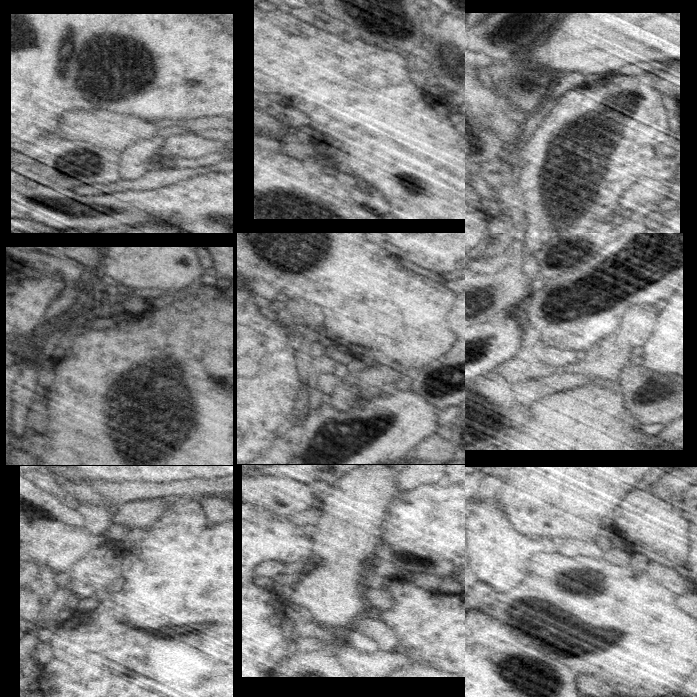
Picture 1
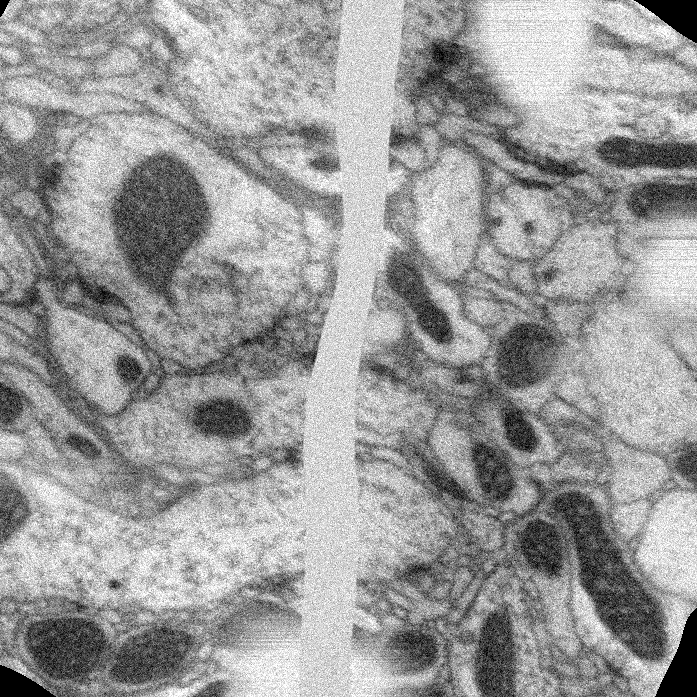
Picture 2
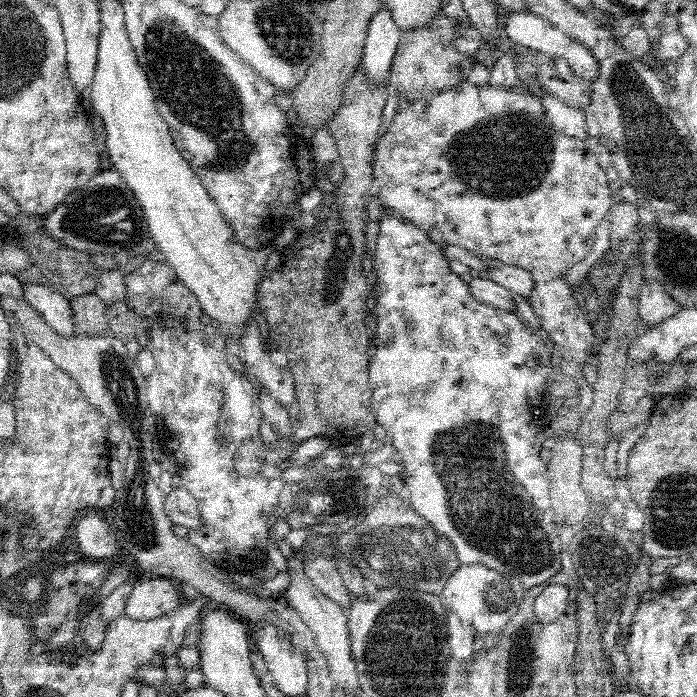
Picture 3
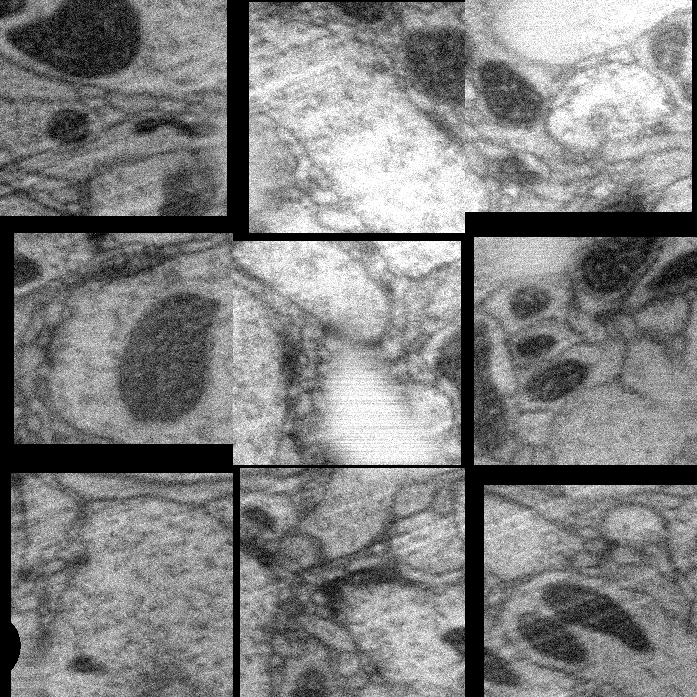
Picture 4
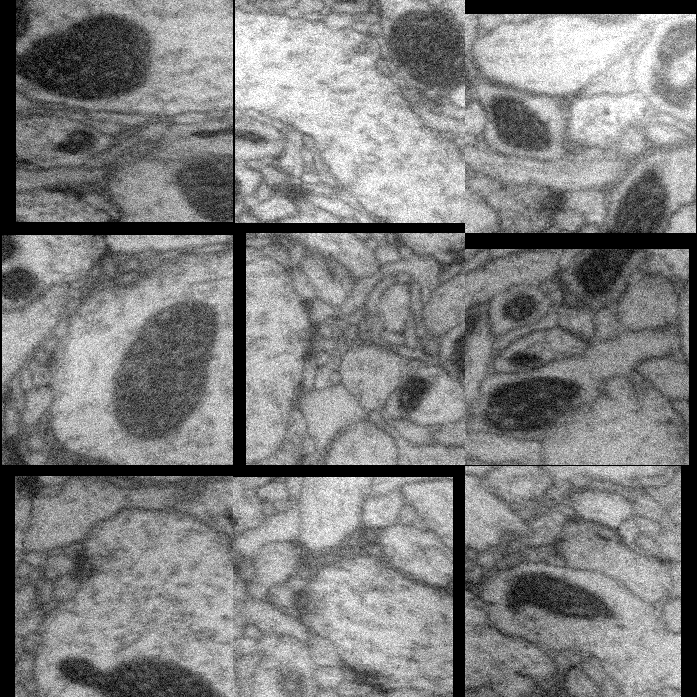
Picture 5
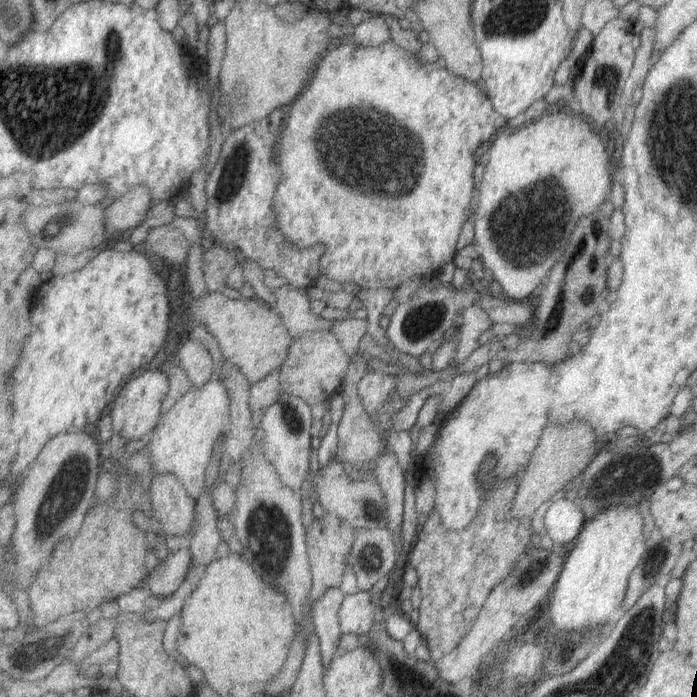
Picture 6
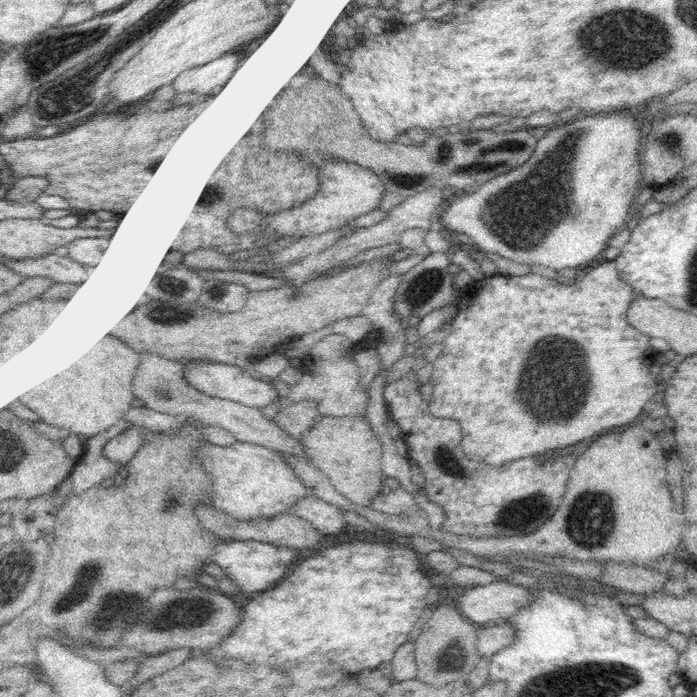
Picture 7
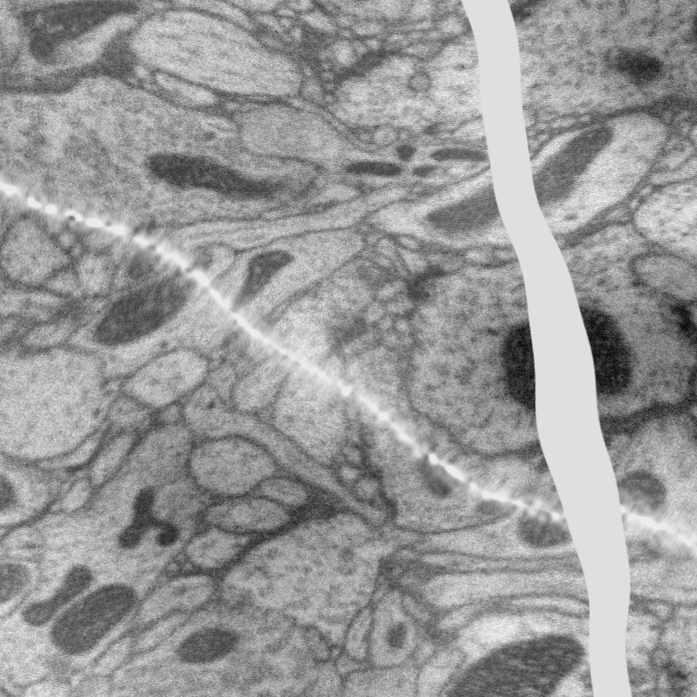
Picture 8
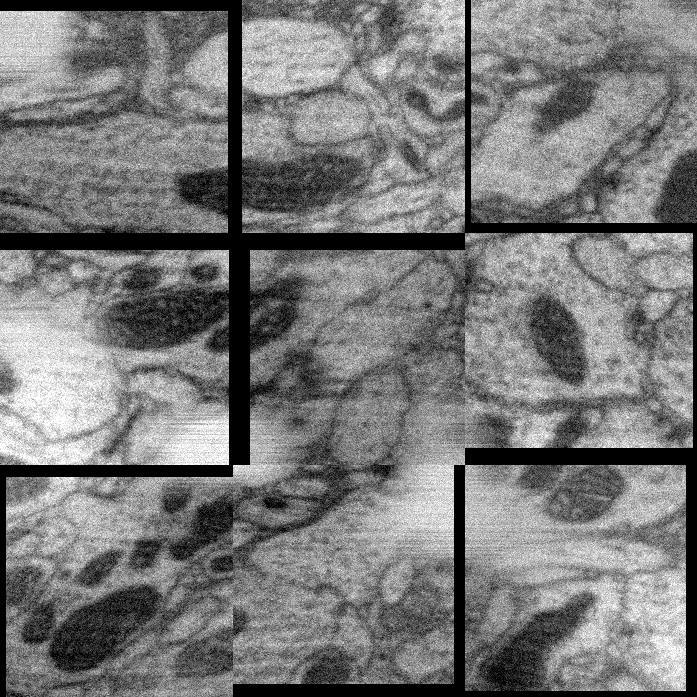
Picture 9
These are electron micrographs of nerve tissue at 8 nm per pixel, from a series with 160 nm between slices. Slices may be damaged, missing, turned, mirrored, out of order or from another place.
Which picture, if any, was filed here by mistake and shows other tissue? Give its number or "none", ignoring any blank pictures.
3

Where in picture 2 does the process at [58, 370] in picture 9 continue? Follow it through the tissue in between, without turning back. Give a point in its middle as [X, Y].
[652, 399]

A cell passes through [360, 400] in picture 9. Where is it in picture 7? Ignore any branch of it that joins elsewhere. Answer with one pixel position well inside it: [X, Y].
[345, 451]

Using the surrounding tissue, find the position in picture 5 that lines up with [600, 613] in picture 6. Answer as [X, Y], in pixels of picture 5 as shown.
[559, 44]

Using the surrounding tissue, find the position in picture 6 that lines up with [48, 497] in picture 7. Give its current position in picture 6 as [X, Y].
[126, 624]

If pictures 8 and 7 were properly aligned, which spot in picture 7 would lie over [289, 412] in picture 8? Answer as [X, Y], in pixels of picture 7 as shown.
[331, 436]

